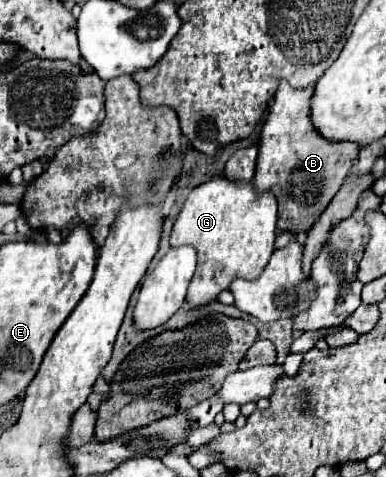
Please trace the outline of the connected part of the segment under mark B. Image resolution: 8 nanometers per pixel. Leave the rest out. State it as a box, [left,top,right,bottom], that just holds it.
[254,81,360,233]

